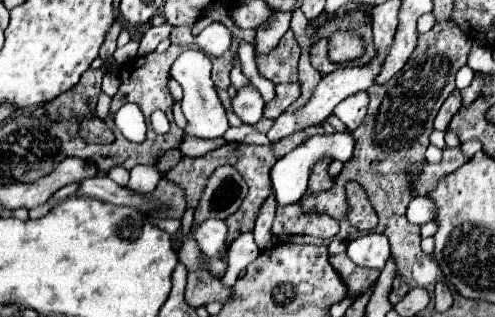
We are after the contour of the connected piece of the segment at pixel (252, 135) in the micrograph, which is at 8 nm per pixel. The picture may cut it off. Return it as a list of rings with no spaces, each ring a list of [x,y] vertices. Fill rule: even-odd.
[[[247,124],[240,127],[230,127],[223,135],[223,138],[228,143],[272,145],[266,134],[258,132]]]

